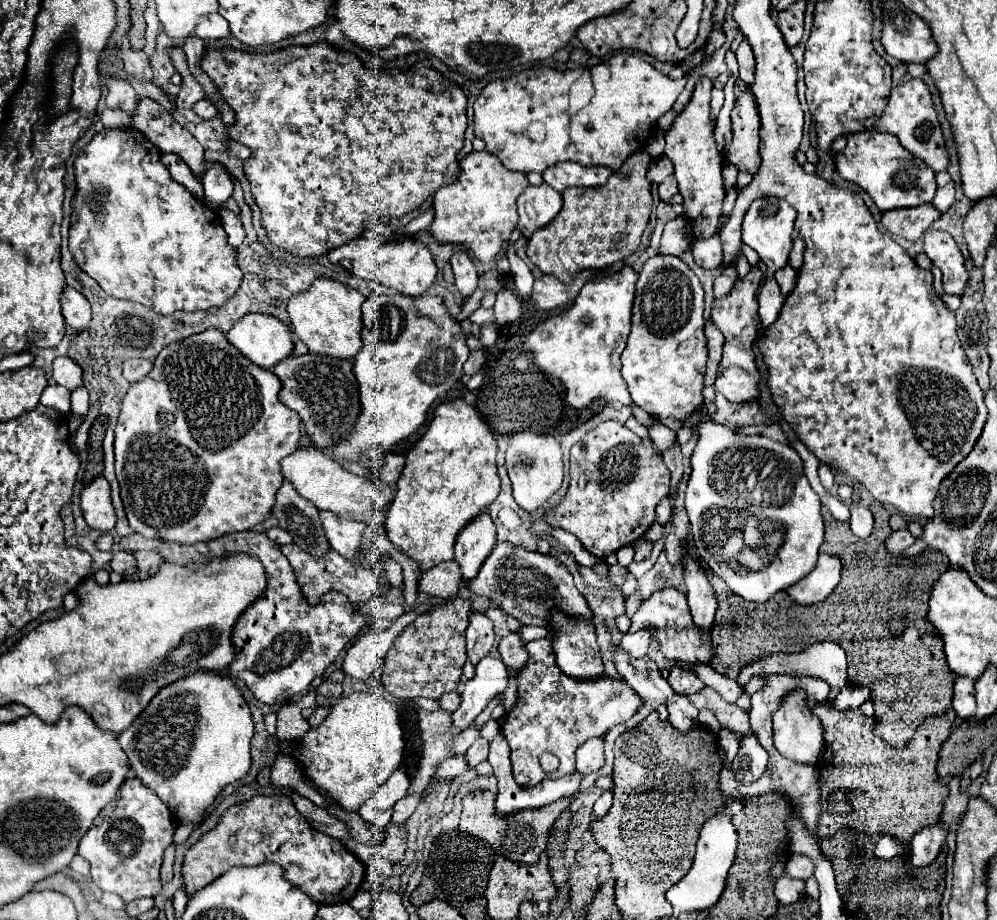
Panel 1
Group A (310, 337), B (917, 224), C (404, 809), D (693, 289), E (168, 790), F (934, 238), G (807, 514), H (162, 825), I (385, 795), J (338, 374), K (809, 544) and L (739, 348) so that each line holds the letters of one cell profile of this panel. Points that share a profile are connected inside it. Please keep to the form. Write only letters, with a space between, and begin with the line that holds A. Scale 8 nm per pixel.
A
B
C
D
E
F
G K
H
I
J
L

